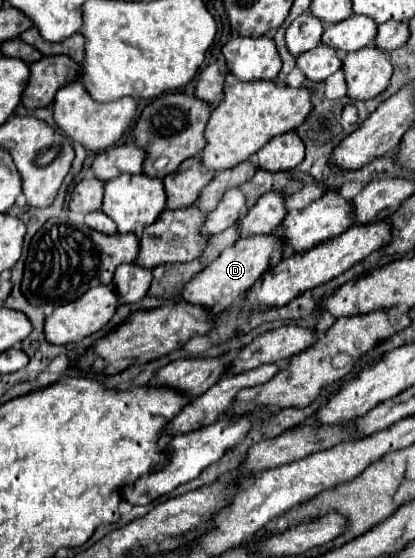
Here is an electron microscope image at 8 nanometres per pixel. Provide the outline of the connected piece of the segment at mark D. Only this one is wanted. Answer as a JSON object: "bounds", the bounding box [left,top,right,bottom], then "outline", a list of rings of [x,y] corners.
{"bounds":[182,234,282,312],"outline":[[[254,234],[240,238],[234,246],[226,248],[212,264],[208,264],[200,276],[194,276],[190,284],[186,284],[182,296],[192,304],[208,306],[214,312],[224,312],[232,306],[232,302],[248,292],[270,268],[274,268],[282,256],[282,236],[278,234]]]}

